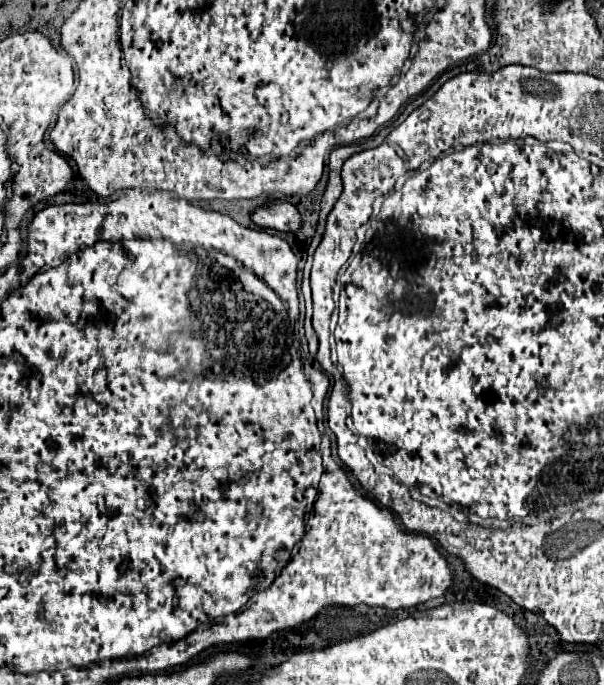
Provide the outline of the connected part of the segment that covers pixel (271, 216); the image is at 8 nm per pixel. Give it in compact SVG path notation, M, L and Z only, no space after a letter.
M273 201L265 207L259 207L251 219L261 229L273 229L281 233L297 233L301 229L299 211L287 201Z

